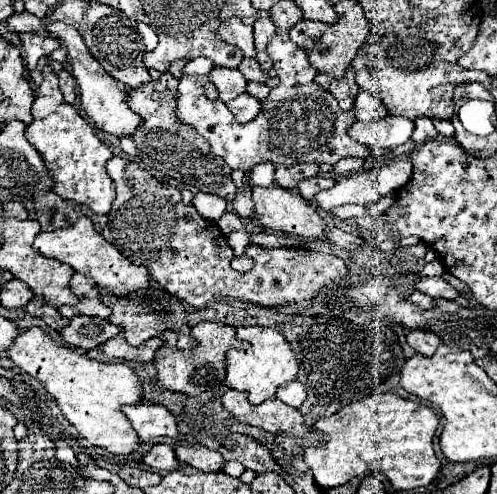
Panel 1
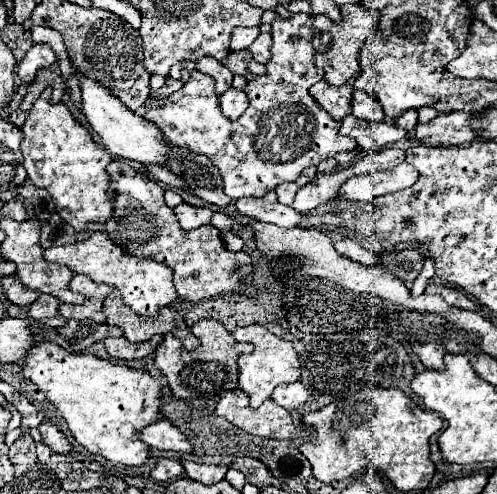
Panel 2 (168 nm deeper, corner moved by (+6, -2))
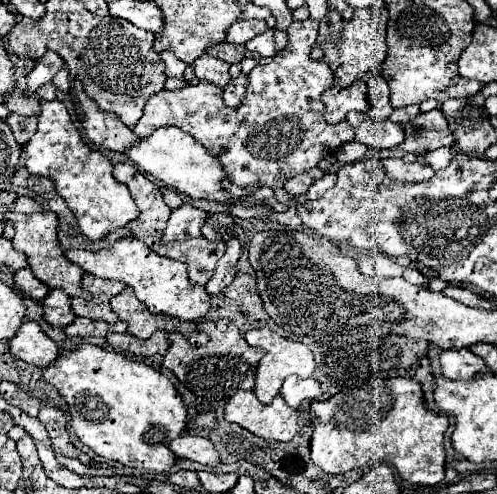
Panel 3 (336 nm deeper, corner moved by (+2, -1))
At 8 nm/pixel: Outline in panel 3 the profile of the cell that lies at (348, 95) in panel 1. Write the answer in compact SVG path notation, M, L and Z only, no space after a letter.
M357 79L351 87L341 89L337 85L331 85L329 91L321 95L321 101L325 105L325 121L337 123L345 119L347 111L367 111L367 99L365 99L365 83Z

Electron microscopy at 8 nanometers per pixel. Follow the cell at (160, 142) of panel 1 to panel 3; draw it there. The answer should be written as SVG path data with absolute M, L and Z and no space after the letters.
M161 53L159 57L161 57L161 61L165 63L165 73L167 73L169 77L183 79L183 73L185 73L187 65L181 63L181 59L177 59L175 55L169 55L169 53Z

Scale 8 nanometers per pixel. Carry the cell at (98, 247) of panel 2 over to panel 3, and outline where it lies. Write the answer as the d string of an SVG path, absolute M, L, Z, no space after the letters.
M121 237L115 243L111 243L111 247L101 249L101 251L67 249L65 257L71 263L79 265L85 273L91 273L101 279L121 281L133 287L137 299L153 315L171 315L181 321L195 321L209 311L209 293L203 287L197 287L189 281L185 263L157 255L135 237Z

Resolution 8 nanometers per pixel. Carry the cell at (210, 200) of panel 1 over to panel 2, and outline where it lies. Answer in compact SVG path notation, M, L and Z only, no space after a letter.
M179 204L173 208L177 220L179 220L179 226L181 230L195 230L199 226L205 226L211 222L211 208L195 208L195 206L189 206L189 204Z

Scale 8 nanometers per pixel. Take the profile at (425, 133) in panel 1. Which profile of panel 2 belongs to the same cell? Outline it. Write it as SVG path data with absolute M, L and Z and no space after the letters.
M409 110L401 116L397 116L397 120L393 120L393 122L407 130L407 138L413 138L415 136L415 124L417 124L417 110Z

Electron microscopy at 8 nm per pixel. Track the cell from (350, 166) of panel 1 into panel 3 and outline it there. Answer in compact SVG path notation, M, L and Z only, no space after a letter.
M351 141L351 143L345 143L337 153L335 153L335 159L341 163L341 165L347 165L347 163L355 163L359 159L365 157L369 147L365 147L363 143L359 141Z

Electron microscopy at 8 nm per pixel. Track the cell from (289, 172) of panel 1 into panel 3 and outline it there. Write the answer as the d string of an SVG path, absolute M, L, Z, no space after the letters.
M315 167L315 169L311 169L311 171L307 171L307 173L301 173L301 175L293 177L293 179L289 179L289 181L285 183L285 191L287 191L289 195L293 195L293 197L301 197L301 195L307 191L307 187L309 187L313 181L321 179L321 177L323 177L323 171L321 171L319 167Z

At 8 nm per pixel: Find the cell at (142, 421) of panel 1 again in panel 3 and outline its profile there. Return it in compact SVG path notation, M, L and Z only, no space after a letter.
M183 433L181 437L177 437L169 443L169 449L177 457L187 457L201 465L217 465L219 463L219 455L217 455L215 447L205 437L199 437L199 435Z

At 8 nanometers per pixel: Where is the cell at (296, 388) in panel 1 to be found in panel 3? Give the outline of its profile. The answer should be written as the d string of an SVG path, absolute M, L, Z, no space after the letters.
M289 377L285 379L283 387L281 387L281 397L285 399L285 403L289 407L299 407L303 401L311 399L311 401L317 401L321 397L321 389L319 389L319 383L315 379L299 379L299 377Z

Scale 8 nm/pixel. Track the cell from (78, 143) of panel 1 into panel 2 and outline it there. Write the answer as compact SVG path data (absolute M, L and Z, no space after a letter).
M45 88L21 128L23 166L27 170L27 178L37 188L45 188L53 196L59 216L81 232L87 224L105 224L113 216L113 204L107 198L107 164L111 162L111 156L103 146L91 140L89 132L71 116L63 102L51 104L49 96L51 88Z

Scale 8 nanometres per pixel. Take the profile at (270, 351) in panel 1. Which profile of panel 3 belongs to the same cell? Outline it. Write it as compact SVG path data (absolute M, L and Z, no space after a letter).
M269 327L263 329L251 329L249 333L245 333L245 339L249 345L255 347L265 347L265 357L259 361L257 371L255 371L255 387L253 393L257 395L257 399L261 403L269 403L281 389L281 383L289 377L289 375L297 375L297 377L309 377L315 369L315 361L313 361L313 353L307 345L303 343L295 343L289 339L279 337L275 331L271 331Z

